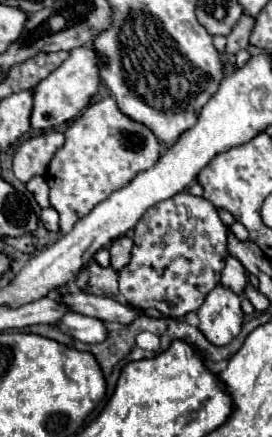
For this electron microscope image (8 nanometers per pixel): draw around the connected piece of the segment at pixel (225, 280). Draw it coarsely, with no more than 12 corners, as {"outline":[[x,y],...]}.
{"outline":[[233,256],[227,258],[219,284],[243,294],[245,268]]}

